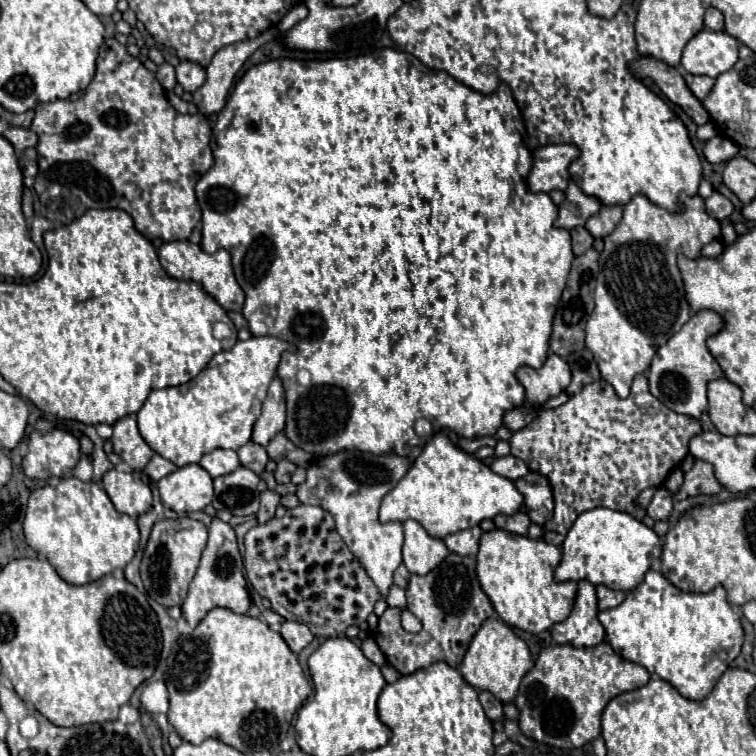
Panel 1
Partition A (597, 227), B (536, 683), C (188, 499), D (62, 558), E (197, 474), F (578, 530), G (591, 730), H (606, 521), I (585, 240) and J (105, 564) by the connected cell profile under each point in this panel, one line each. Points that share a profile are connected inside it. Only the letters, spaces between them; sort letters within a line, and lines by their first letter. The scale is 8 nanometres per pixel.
A
B G
C E
D J
F H
I

